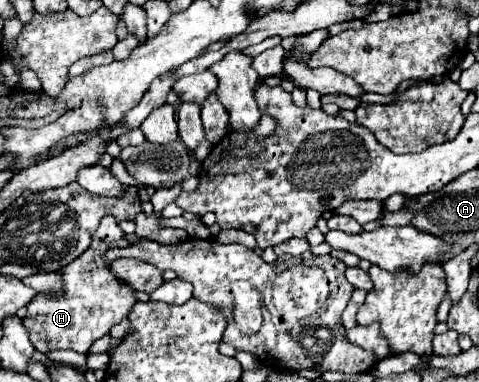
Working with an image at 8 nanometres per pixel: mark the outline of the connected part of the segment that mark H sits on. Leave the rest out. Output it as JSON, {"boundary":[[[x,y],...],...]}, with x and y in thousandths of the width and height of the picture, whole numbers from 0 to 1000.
{"boundary":[[[215,573],[207,610],[198,610],[198,636],[190,636],[190,647],[165,678],[157,678],[157,688],[132,699],[132,767],[77,767],[56,798],[48,851],[56,856],[77,919],[102,924],[119,914],[148,914],[161,924],[182,924],[203,887],[228,877],[236,851],[269,830],[278,798],[286,793],[282,757],[253,736],[215,683],[215,668],[232,652],[232,636],[257,620],[261,610],[240,584],[240,573]]]}

